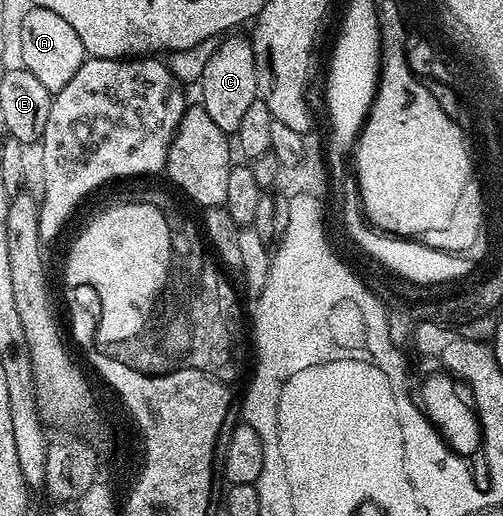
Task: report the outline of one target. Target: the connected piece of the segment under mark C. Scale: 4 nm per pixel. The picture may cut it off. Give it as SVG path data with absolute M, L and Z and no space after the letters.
M240 32L225 37L217 45L214 56L210 56L210 61L206 64L206 72L198 83L198 89L200 89L201 98L199 101L210 116L210 120L214 120L214 124L218 124L218 128L222 128L224 134L235 135L245 113L250 109L250 104L254 104L254 100L258 97L256 61L251 37L244 35L243 38Z

